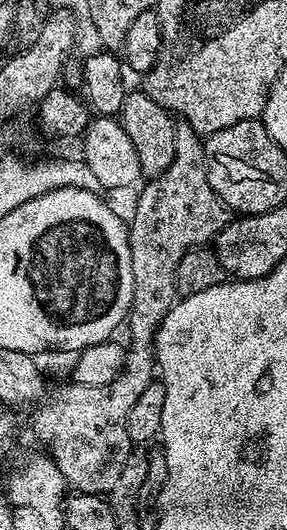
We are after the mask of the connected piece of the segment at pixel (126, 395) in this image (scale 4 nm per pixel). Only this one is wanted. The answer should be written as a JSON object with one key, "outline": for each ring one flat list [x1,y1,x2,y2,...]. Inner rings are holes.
{"outline":[[182,119,176,121,174,131,174,159,166,171,147,182,148,186,140,193,136,201,136,210,132,213,132,221,128,225,128,242,130,243,130,271,134,275,134,291,132,305,128,308,126,330,126,352,124,370,110,383,102,387,86,387,75,383,67,383,32,417,32,429,48,444,47,456,56,462,58,469,65,477,67,484,76,493,98,493,108,495,119,478,123,462,134,450,134,443,128,434,128,412,134,407,138,395,146,391,146,387,157,372,156,368,156,332,166,319,166,315,178,300,174,271,178,271,178,259,186,255,188,249,199,249,215,242,216,237,228,225,230,210,219,195,210,187,208,172,204,162,204,142,201,134,190,127]]}

